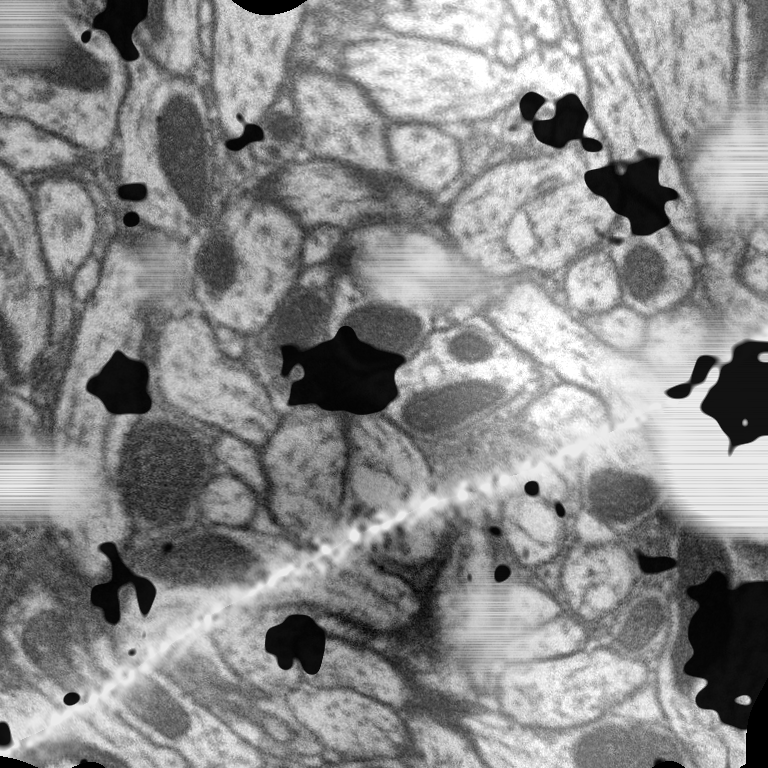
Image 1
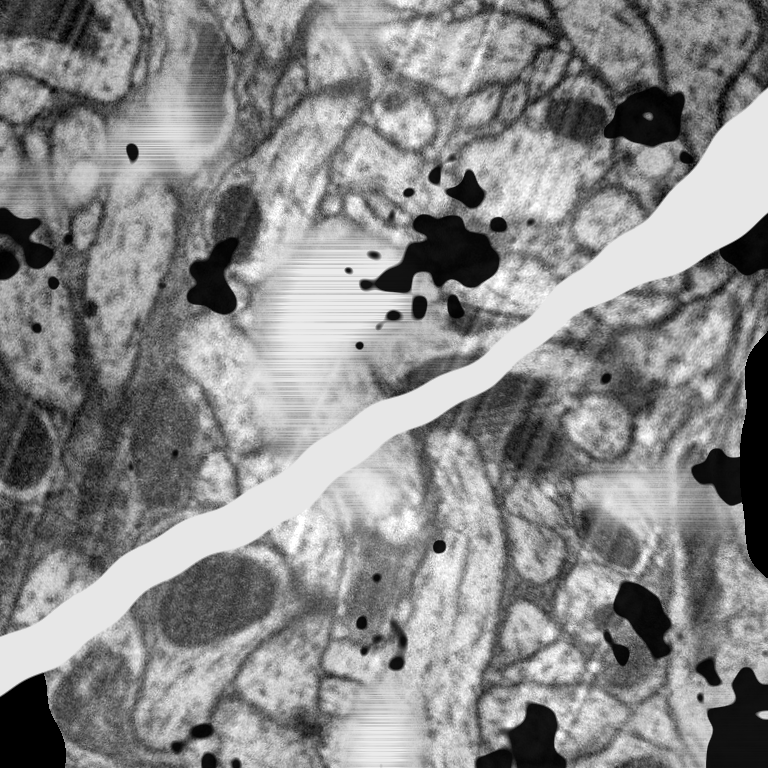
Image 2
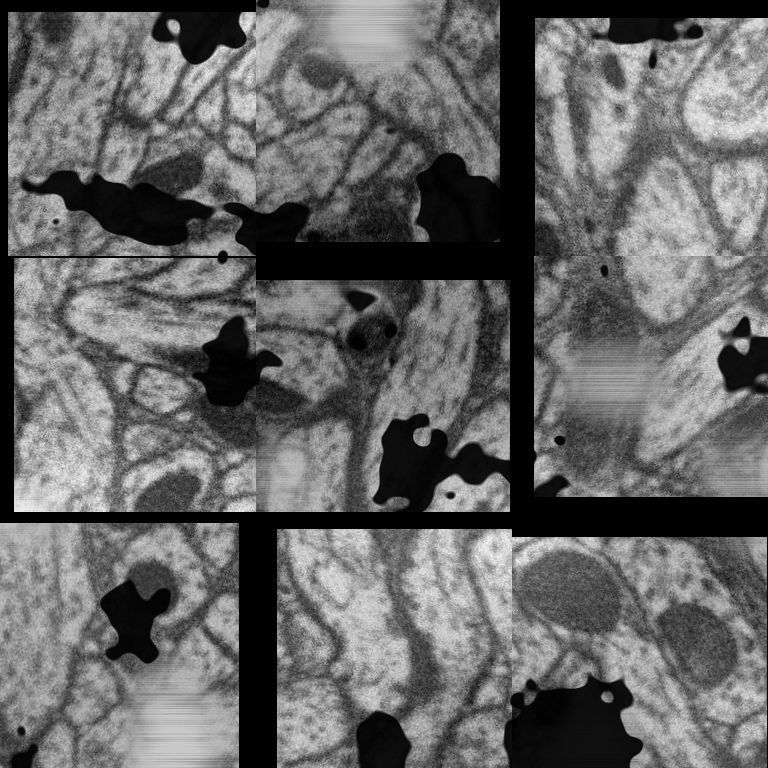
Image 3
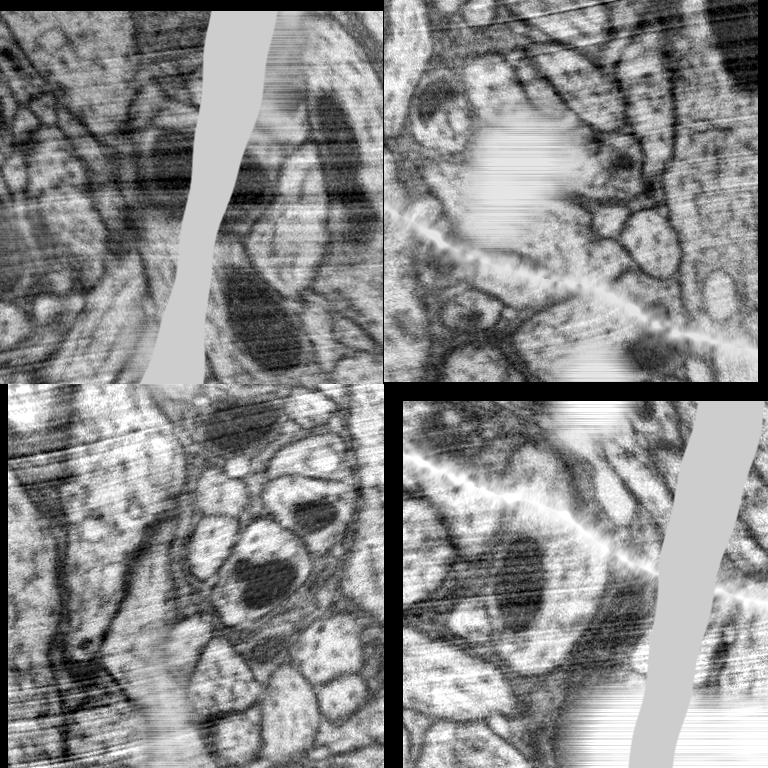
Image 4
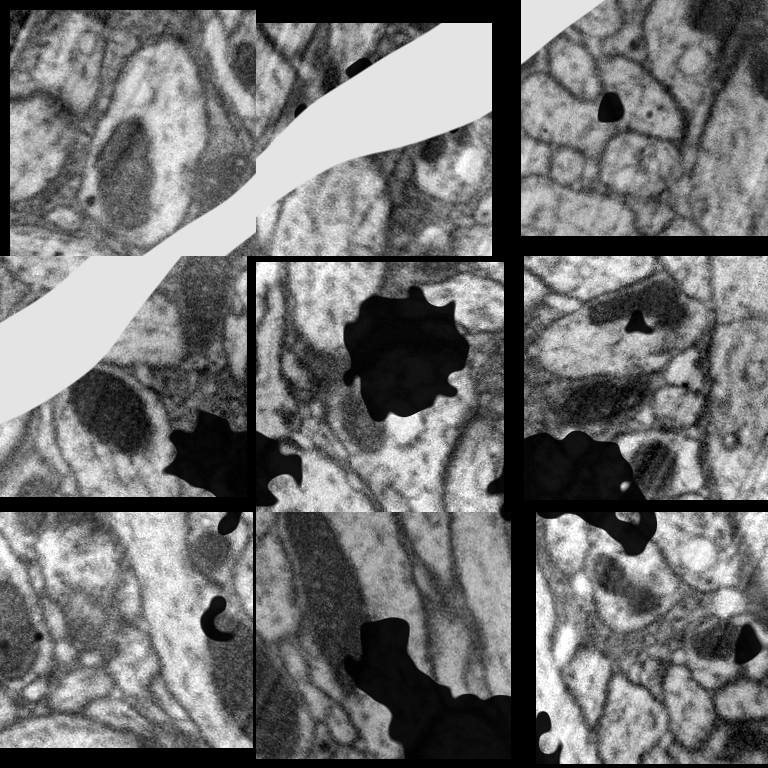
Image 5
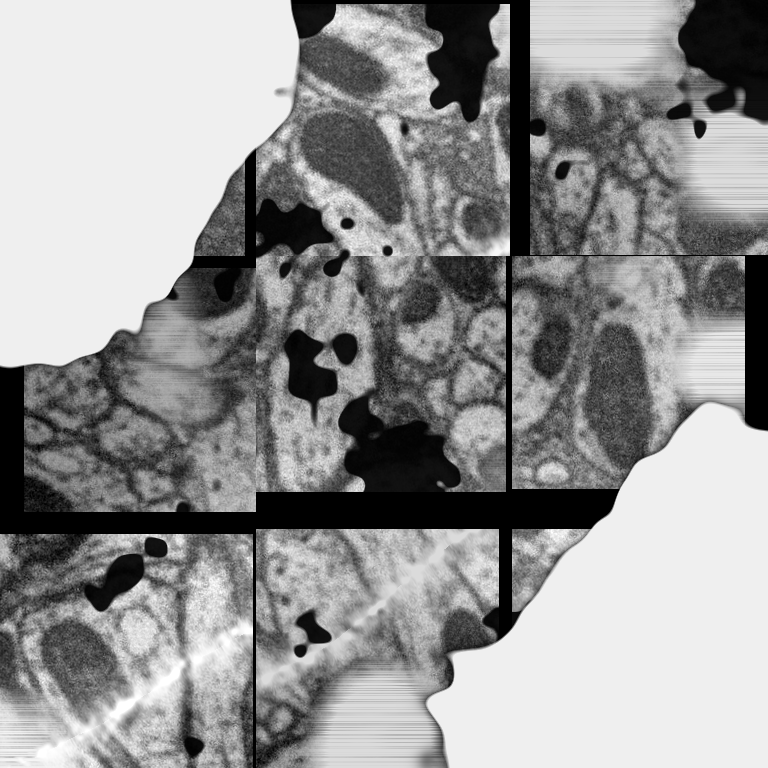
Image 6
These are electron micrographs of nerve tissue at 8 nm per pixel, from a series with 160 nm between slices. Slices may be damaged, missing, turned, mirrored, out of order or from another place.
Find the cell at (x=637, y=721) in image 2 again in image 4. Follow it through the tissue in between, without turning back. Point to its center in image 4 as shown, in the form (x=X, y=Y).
(x=328, y=649)

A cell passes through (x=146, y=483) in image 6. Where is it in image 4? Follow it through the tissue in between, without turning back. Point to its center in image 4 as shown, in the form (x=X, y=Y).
(x=610, y=221)

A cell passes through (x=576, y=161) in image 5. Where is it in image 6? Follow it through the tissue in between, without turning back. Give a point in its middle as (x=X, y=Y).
(x=35, y=432)

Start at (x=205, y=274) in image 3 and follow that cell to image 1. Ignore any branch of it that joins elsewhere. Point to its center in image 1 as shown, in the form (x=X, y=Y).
(x=622, y=328)

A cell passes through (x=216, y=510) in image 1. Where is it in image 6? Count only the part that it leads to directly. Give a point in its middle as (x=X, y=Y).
(x=480, y=227)

